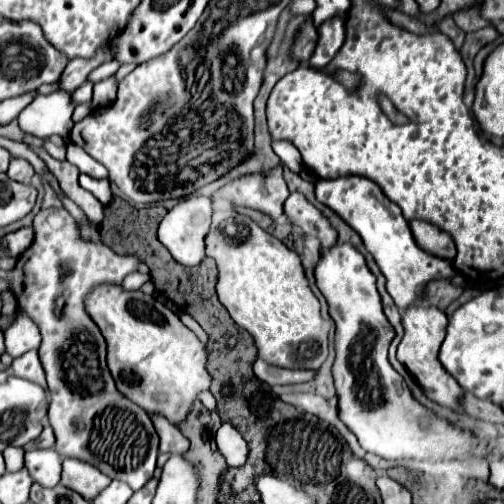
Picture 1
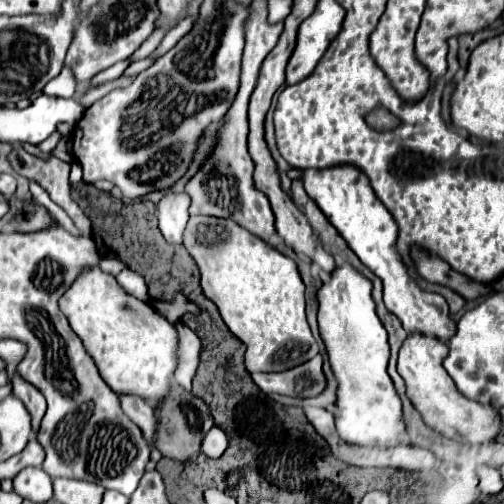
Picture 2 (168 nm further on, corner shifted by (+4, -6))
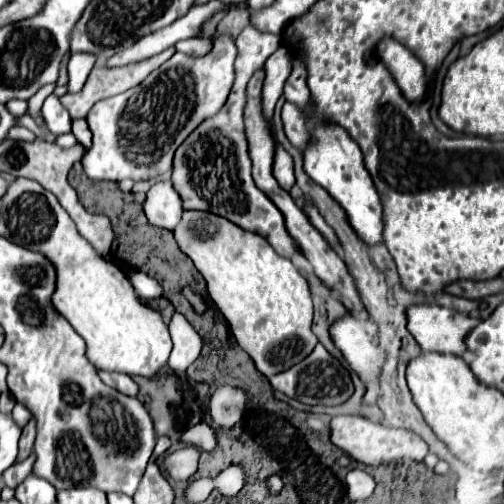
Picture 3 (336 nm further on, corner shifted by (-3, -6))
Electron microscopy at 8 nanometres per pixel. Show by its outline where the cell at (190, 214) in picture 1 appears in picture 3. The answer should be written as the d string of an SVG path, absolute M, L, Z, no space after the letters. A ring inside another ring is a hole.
M168 180L156 182L142 204L144 214L152 226L174 230L182 216L182 200Z

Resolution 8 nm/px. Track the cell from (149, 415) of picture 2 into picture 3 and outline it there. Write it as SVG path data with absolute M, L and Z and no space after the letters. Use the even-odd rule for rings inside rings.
M98 370L98 376L110 388L116 388L116 390L120 390L124 394L130 394L130 396L138 396L138 386L128 374L116 374L116 372L108 372L108 370Z

